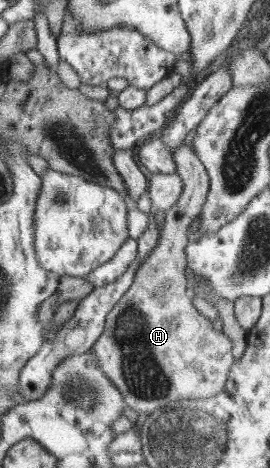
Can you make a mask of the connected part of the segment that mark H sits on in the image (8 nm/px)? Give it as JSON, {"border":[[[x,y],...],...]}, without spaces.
{"border":[[[181,144],[174,152],[177,171],[183,178],[184,190],[173,209],[165,212],[164,228],[158,245],[146,261],[140,266],[134,283],[107,317],[105,331],[94,344],[90,354],[99,360],[107,376],[113,384],[123,392],[123,400],[139,414],[153,414],[163,406],[179,402],[195,402],[199,399],[211,399],[219,395],[227,386],[231,369],[236,361],[234,355],[235,342],[231,341],[223,332],[213,330],[213,324],[193,306],[190,281],[186,271],[188,258],[186,248],[189,246],[189,228],[201,214],[207,194],[209,194],[209,174],[205,170],[203,161],[195,152],[193,144]]]}

